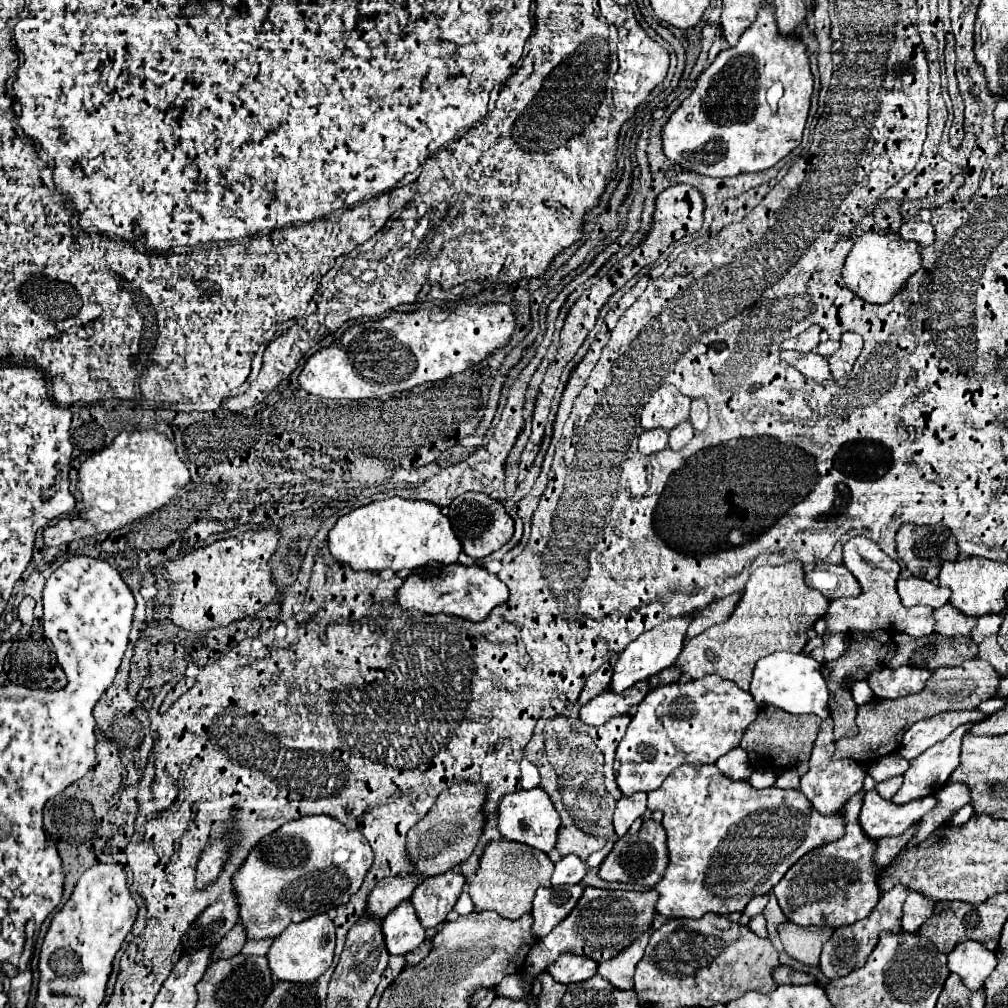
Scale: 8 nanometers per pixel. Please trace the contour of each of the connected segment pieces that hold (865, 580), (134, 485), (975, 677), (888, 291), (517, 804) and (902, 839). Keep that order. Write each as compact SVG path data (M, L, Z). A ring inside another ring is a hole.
M852 537L844 545L844 565L852 571L852 575L858 579L862 585L862 595L860 597L840 597L834 599L828 607L826 621L828 629L834 633L854 633L854 631L876 631L884 629L890 633L908 633L912 637L928 637L936 633L934 625L934 615L932 607L926 605L916 605L916 607L904 607L900 601L900 595L896 591L896 581L900 573L900 565L888 557L872 539L868 537ZM882 567L896 567L892 571L884 571Z
M122 431L106 449L86 459L78 471L78 489L82 493L82 511L78 519L62 519L42 531L46 545L62 545L74 539L104 531L118 531L134 519L166 505L190 481L188 467L176 455L174 443L164 433Z
M970 659L954 669L938 669L934 671L932 681L928 681L924 693L916 693L912 697L902 697L896 701L878 699L876 707L870 703L862 705L856 715L860 733L852 739L836 741L834 759L848 757L854 761L874 761L876 757L898 751L906 729L910 729L916 721L930 719L944 711L976 711L982 701L992 699L998 693L998 683L1000 673L996 673L996 669L982 659Z
M864 233L852 251L846 257L846 265L842 269L842 279L850 291L854 291L860 299L872 305L888 303L906 281L920 269L920 251L912 241L904 241L898 233L880 235L880 233Z
M540 787L506 795L500 803L498 831L502 833L502 837L506 837L510 841L518 841L518 843L524 843L524 845L530 845L534 849L540 849L540 851L548 853L556 845L558 827L560 827L560 815L554 809L548 793Z
M914 823L912 827L908 827L902 835L896 835L896 837L880 837L876 841L876 853L872 857L872 861L886 869L888 865L892 865L892 861L900 855L900 851L906 847L906 843L916 835L918 831L918 823Z

